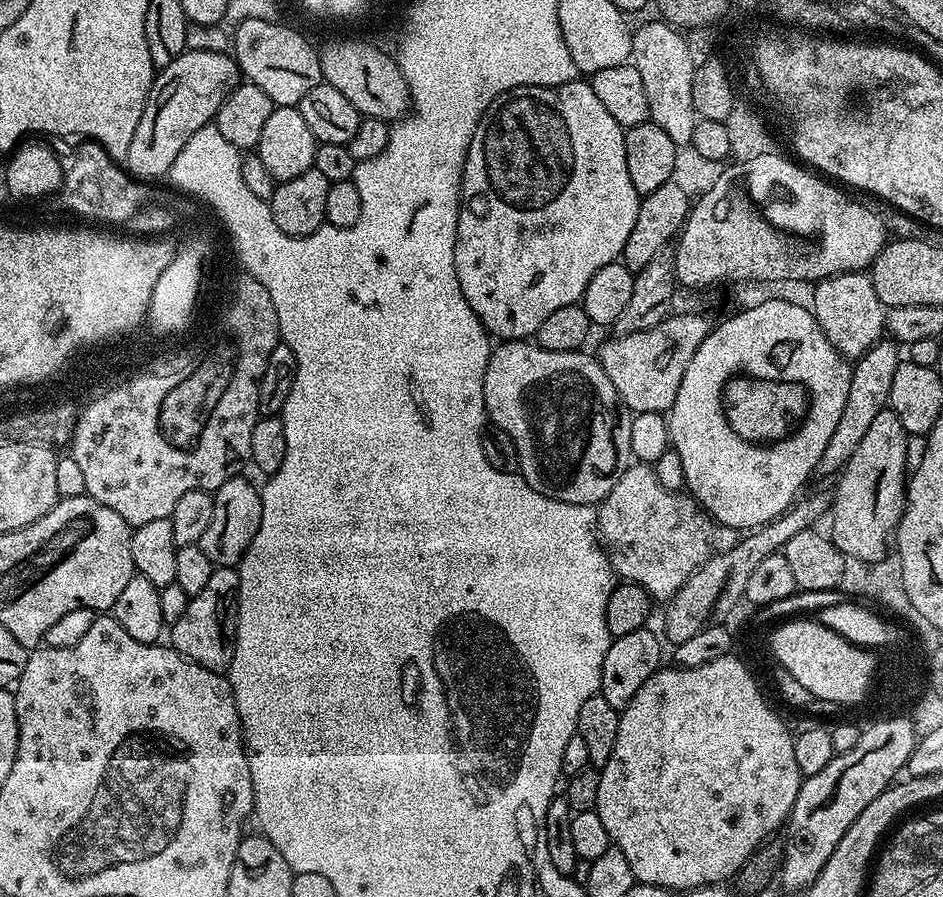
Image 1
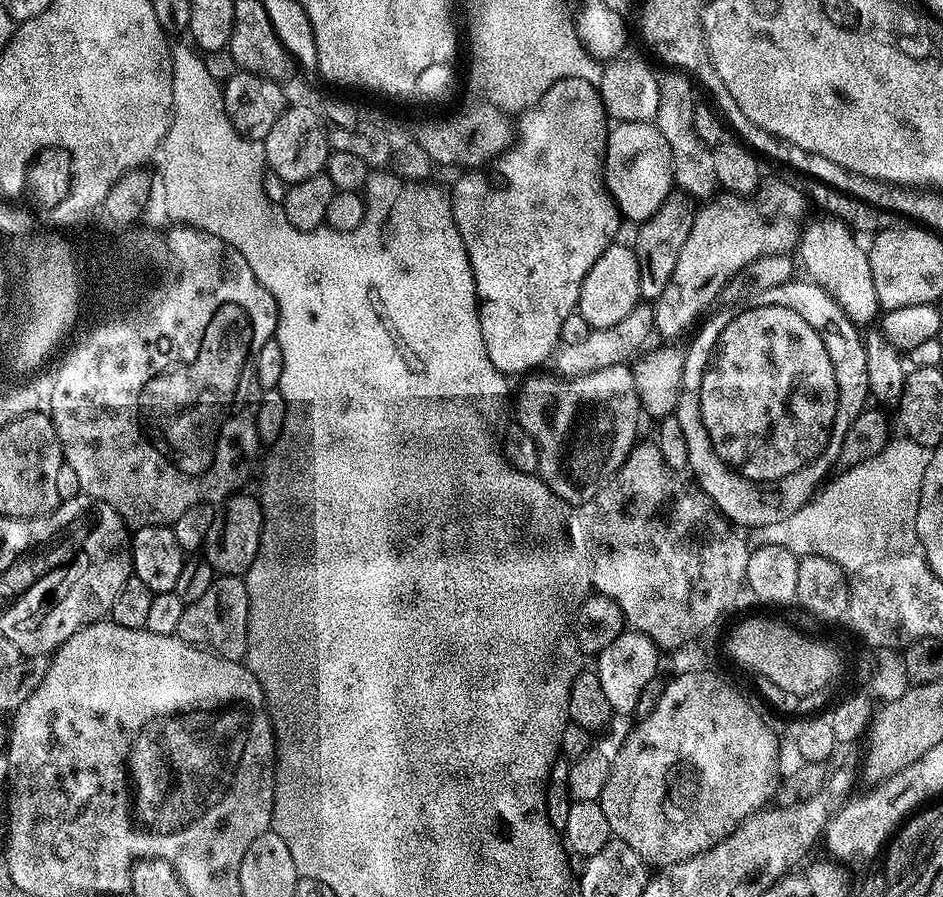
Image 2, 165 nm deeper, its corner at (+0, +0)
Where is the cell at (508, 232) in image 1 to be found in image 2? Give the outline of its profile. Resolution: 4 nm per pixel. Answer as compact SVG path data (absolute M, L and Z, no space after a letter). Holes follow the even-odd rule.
M566 78L560 80L554 86L550 86L550 90L544 92L544 96L533 108L525 108L523 112L519 113L517 122L514 124L514 139L494 160L487 166L481 166L475 170L465 171L456 180L456 185L453 186L452 192L450 188L450 199L452 202L452 213L454 214L454 222L458 226L458 234L462 234L462 242L466 246L466 254L470 258L470 266L472 267L472 277L476 283L476 298L478 307L480 309L480 325L482 326L482 342L486 342L486 354L490 354L490 362L494 362L494 366L498 371L505 374L513 374L512 372L520 372L519 374L529 373L531 370L536 370L544 359L551 357L557 351L560 344L560 331L562 330L562 322L566 322L566 318L570 318L572 312L577 311L580 302L580 287L586 278L586 274L590 274L590 266L594 266L594 262L598 262L598 258L602 258L602 254L610 245L617 239L616 231L622 225L622 217L620 209L617 208L616 203L613 202L612 197L608 195L608 187L604 184L604 147L608 144L608 134L610 131L610 117L604 111L604 103L600 97L600 89L595 84L586 82L582 78Z

